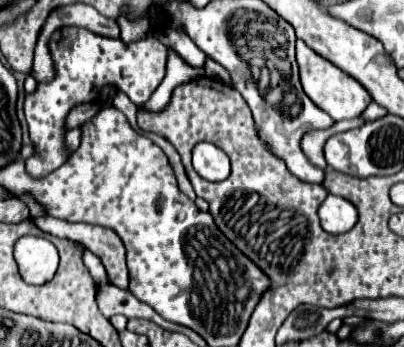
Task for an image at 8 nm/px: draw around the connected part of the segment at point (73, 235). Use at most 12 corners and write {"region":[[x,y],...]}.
{"region":[[34,218],[43,232],[80,240],[102,260],[108,280],[128,288],[126,250],[112,228]]}

